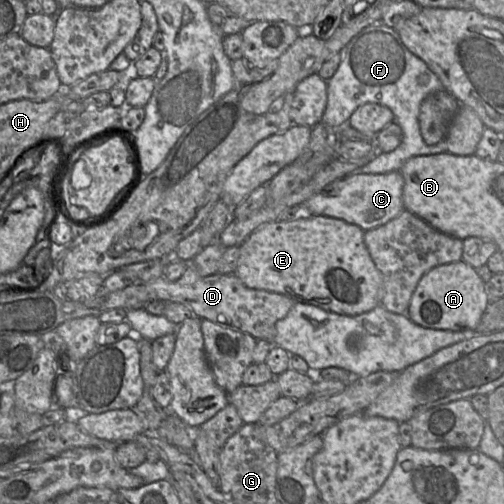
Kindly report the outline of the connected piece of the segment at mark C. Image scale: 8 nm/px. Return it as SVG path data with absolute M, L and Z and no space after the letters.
M400 171L385 174L352 173L324 187L302 205L304 213L342 219L367 231L382 226L404 211L404 179Z

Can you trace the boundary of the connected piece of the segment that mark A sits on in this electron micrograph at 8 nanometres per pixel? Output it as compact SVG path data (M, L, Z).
M459 260L432 268L419 280L406 315L425 328L474 333L489 304L485 282L476 269Z

